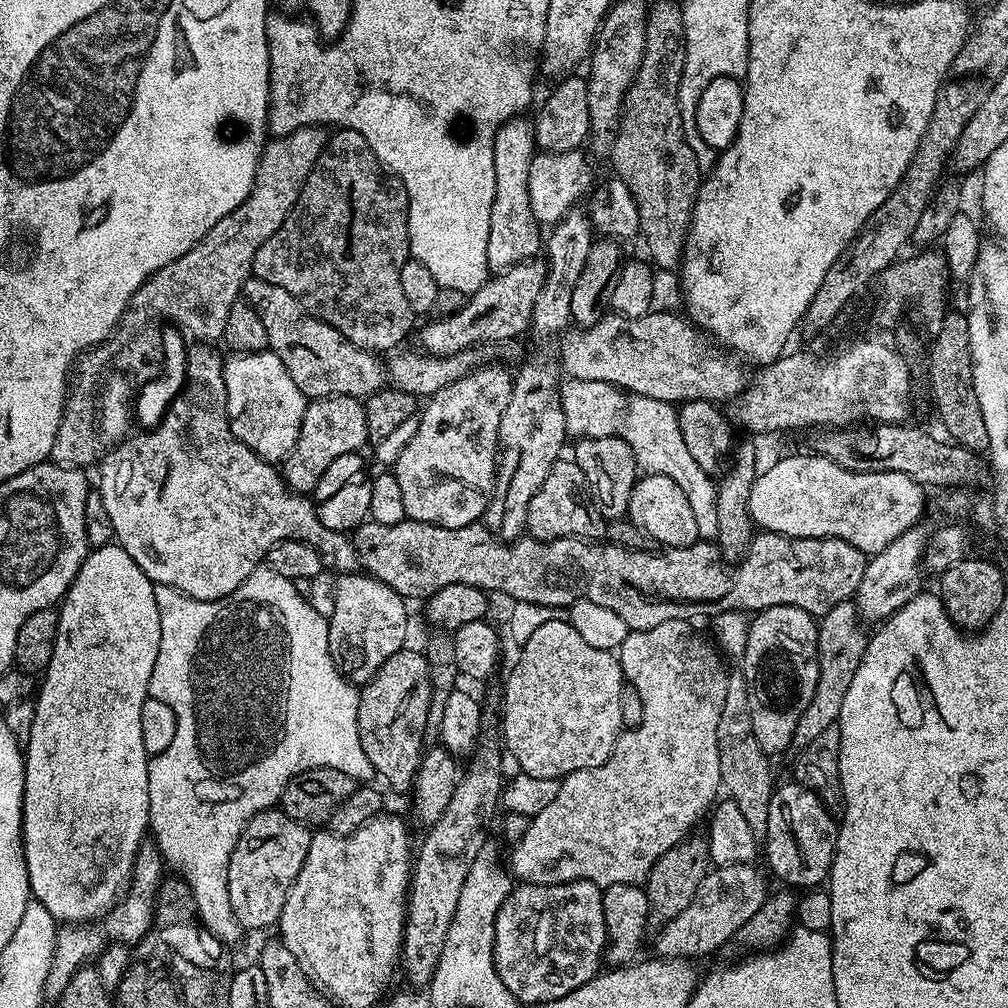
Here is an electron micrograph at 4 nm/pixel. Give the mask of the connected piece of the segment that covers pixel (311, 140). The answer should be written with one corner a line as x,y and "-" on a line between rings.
307,126
298,128
293,132
287,132
285,136
277,136
265,143
260,160
256,163
256,173
252,179
249,194
222,222
218,222
210,229
202,239
196,243
182,258
162,266
153,276
132,295
133,300
140,300
140,304
148,304
148,308
156,308
156,312
162,312
165,316
172,315
182,324
193,327
196,338
203,338
208,342
216,342
224,335
224,327
230,314
230,306
234,306
236,300
241,299
244,281
250,275
252,259
258,254
258,246
286,222
290,210
298,202
302,186
306,178
312,172
312,168
318,162
322,150
328,145
329,133
320,126

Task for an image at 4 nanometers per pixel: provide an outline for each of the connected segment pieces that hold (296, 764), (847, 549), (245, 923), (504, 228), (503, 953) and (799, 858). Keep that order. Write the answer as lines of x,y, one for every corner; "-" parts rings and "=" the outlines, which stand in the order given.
261,566
254,569
230,595
223,596
221,600
195,600
192,596
186,596
176,588
165,584
155,585
156,612
160,615
160,628
158,627
158,643
154,649
154,659
150,667
150,686
148,695
153,700
166,702
176,715
176,733
174,742
176,752
200,752
196,744
204,740
204,752
208,752
208,764
212,764
212,772
216,776
256,776
256,780
264,780
268,788
272,788
272,796
278,800
284,792
292,777
311,768
333,768
342,770
342,774
350,774
357,782
368,782
373,779
374,773
370,758
366,758
366,750
362,750
362,742
358,734
358,706
360,694
357,685
353,684
347,676
334,666
330,646
328,645
328,621
314,606
310,606
305,593
300,592
293,581
282,578
274,569
=
760,530
751,537
742,560
745,563
742,576
731,577
728,593
723,598
725,609
741,609
744,595
756,610
770,606
798,606
798,610
806,610
813,618
819,618
843,600
852,600
855,597
856,587
863,585
866,556
850,542
833,536
781,536
778,532
=
250,818
242,830
230,858
228,876
230,906
244,930
273,927
279,921
290,886
298,878
302,862
306,862
306,852
296,852
296,836
264,836
268,828
252,828
249,824
260,824
260,820
=
513,118
507,120
498,130
494,138
494,202
490,210
490,238
488,239
488,267
493,273
499,274
506,268
512,268
521,261
535,257
542,248
542,236
540,240
541,225
536,219
534,210
530,206
530,190
528,189
528,179
530,178
530,166
532,157
537,155
536,130
531,119
520,120
=
589,880
520,882
496,915
494,966
502,986
521,1005
542,1006
593,980
601,971
607,943
600,885
=
789,782
775,789
770,802
770,814
768,815
768,834
763,841
762,848
768,851
768,864
772,872
780,880
788,884
797,884
804,890
812,890
823,885
827,881
832,870
832,859
836,857
836,833
837,821
825,808
820,797
801,784

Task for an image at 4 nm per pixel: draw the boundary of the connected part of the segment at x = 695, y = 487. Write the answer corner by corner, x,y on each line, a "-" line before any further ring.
633,395
632,401
622,408
622,419
618,424
618,434
630,446
636,459
637,469
641,473
653,476
674,478
678,486
682,486
682,494
690,502
690,510
694,510
694,522
698,522
698,534
704,542
715,541
720,533
718,526
718,502
716,501
716,485
713,477
694,462
694,454
690,454
690,446
682,438
680,417
671,403
658,401
656,398

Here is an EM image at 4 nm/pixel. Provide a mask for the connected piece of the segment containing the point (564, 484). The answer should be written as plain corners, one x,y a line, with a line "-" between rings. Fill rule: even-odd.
561,458
554,462
546,482
530,498
530,510
526,514
526,532
531,539
541,542
575,538
585,542
596,542
606,532
606,521
589,489
588,479
576,465
575,459

